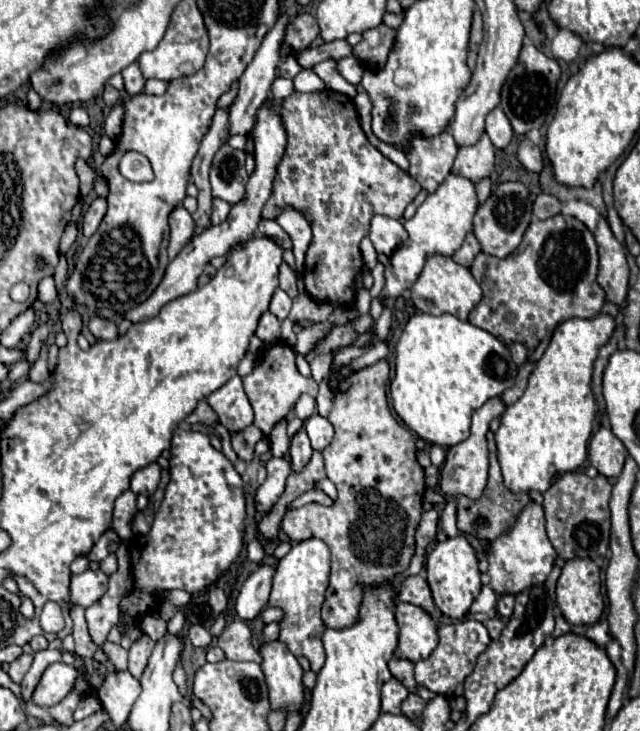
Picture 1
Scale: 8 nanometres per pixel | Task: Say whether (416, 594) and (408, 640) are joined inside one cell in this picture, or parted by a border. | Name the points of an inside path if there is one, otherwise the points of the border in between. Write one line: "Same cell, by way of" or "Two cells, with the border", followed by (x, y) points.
Two cells, with the border (399, 601), (419, 606), (424, 612), (435, 618)

